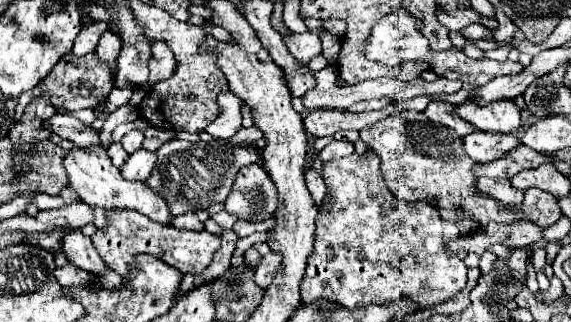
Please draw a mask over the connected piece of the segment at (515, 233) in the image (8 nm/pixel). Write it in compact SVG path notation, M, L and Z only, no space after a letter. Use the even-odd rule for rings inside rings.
M520 220L514 224L490 222L472 234L466 248L468 252L482 254L492 244L504 244L508 248L522 248L532 242L544 244L544 228L538 228L538 224L532 224L528 220Z

